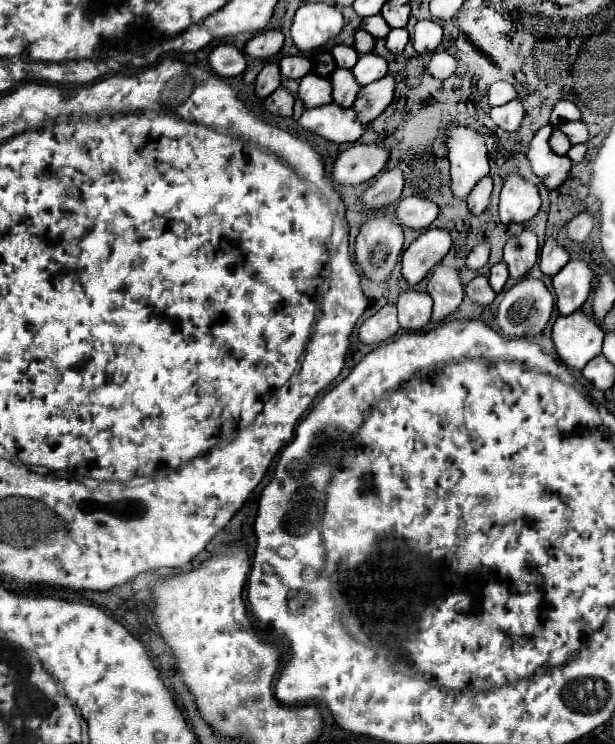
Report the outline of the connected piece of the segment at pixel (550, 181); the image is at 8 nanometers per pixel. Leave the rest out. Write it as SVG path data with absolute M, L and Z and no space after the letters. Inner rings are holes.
M552 125L542 127L530 141L530 149L528 149L528 161L532 165L532 171L542 179L542 183L548 189L560 187L566 181L568 171L572 167L572 161L568 157L560 157L550 149L548 139L552 131L554 131Z

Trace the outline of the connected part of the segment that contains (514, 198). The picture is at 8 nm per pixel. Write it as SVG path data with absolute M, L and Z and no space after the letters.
M508 175L500 193L500 221L524 223L532 219L540 209L538 187L518 175Z

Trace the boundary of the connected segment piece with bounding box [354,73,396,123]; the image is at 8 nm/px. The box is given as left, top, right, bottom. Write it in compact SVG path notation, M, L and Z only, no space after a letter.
M388 73L384 79L368 83L366 87L360 89L354 109L358 111L362 123L370 123L390 105L390 101L394 99L394 87L396 87L396 77Z

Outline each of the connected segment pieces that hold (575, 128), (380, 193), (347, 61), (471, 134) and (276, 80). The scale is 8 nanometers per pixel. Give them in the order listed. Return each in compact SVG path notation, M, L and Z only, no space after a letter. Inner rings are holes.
M576 121L576 123L562 123L560 127L558 127L562 133L566 133L568 135L568 139L570 139L570 143L588 143L588 139L590 139L590 135L588 135L588 127L586 127L586 123L582 123L582 121Z
M390 169L390 171L380 173L376 183L366 189L364 205L370 205L368 209L372 209L372 211L392 205L400 197L402 185L404 185L404 177L402 177L400 169Z
M334 45L332 55L336 59L336 65L346 67L346 69L352 69L356 65L356 61L358 61L358 53L350 45Z
M450 125L446 133L446 149L450 159L452 191L456 197L466 199L472 187L490 171L484 137L472 127Z
M268 61L256 77L256 95L262 99L268 97L272 91L276 91L280 87L280 81L282 81L282 73L280 73L278 63Z

